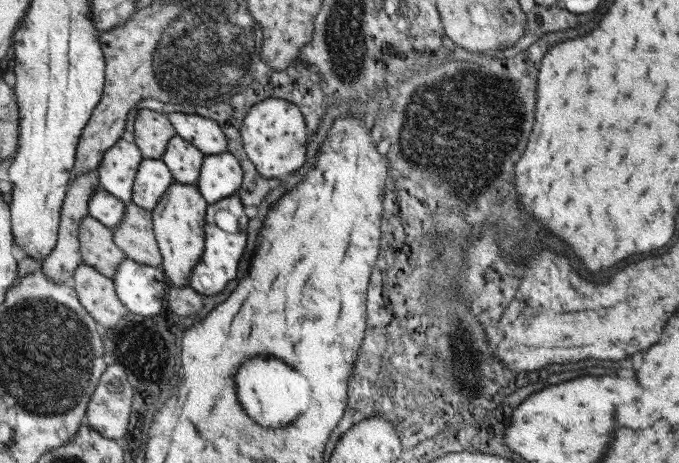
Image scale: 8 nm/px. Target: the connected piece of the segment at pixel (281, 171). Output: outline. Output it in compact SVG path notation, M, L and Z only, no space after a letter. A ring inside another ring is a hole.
M268 98L256 104L244 118L241 137L248 158L264 178L287 177L306 162L306 120L298 106L286 100Z

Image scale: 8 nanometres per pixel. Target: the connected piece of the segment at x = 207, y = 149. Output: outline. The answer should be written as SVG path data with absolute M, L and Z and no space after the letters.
M182 112L167 115L176 134L198 147L205 156L222 154L228 150L228 141L224 131L210 117Z

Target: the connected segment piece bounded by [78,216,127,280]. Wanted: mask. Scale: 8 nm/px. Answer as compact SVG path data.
M92 216L83 218L80 225L78 239L83 263L113 280L118 266L127 258L113 242L114 230Z

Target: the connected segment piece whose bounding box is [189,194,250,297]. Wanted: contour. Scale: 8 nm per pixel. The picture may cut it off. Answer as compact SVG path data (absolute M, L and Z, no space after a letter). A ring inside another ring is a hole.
M233 195L230 197L222 198L218 202L208 204L206 217L205 217L205 250L202 252L202 260L198 260L197 266L194 266L192 270L192 277L190 280L191 288L201 295L214 296L220 294L220 290L226 288L228 282L232 282L238 274L238 264L242 260L242 254L246 250L246 244L248 244L248 234L246 234L249 224L249 218L244 213L244 205L241 198ZM218 212L229 212L232 216L238 218L238 226L240 226L240 232L226 232L218 226L216 222L216 214Z

